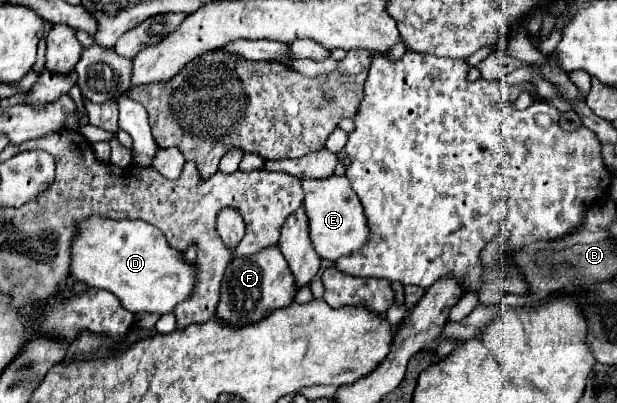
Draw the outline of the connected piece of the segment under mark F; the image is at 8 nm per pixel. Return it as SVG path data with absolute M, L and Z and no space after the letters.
M267 247L251 257L235 257L223 275L221 299L217 305L217 319L231 327L243 327L265 319L271 311L287 307L293 303L297 293L295 279L289 271L285 257L279 253L279 247Z

